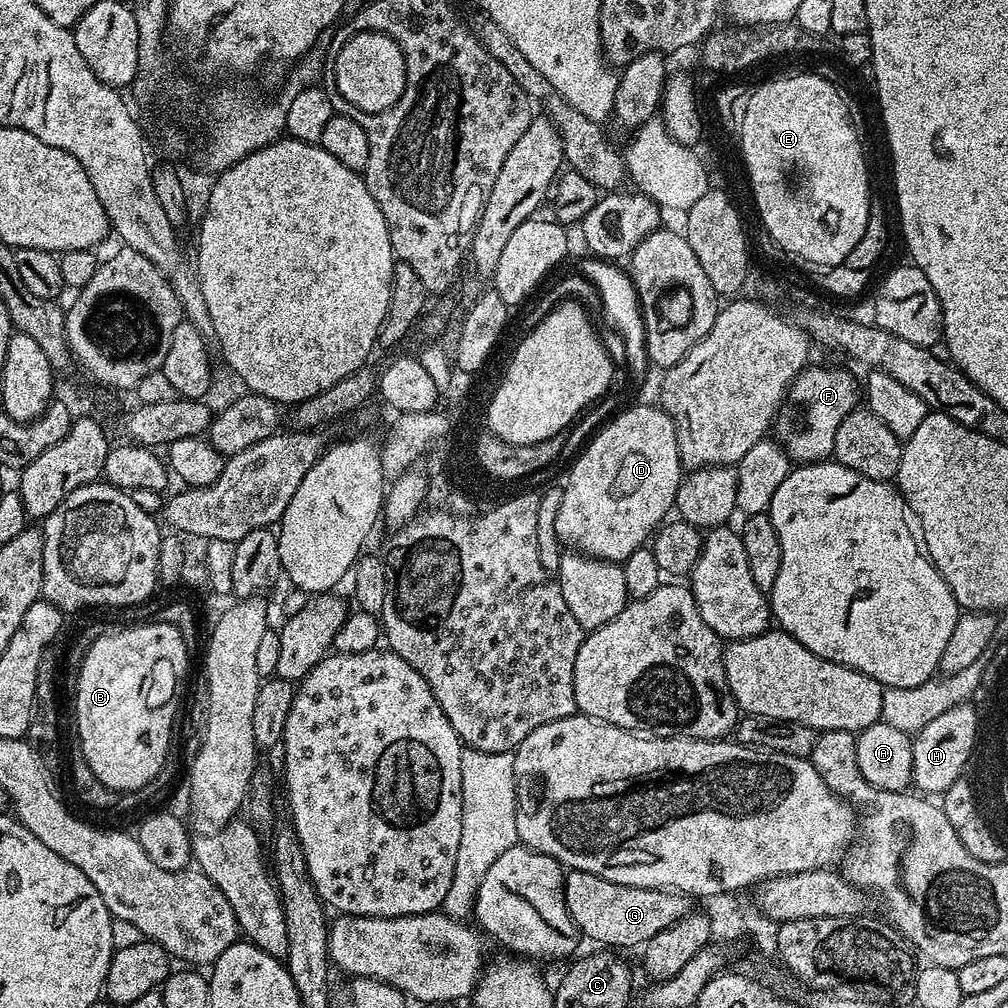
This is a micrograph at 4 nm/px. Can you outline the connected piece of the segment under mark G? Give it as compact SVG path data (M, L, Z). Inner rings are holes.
M569 871L564 878L564 901L566 902L566 910L570 914L570 918L576 924L579 935L581 937L589 936L592 940L597 940L597 945L607 946L612 950L620 950L616 948L632 948L643 946L648 943L650 938L654 938L654 934L658 934L658 930L666 930L666 926L670 926L685 916L690 910L689 897L663 888L635 888L634 886L622 886L610 882L601 876L595 876L589 872Z

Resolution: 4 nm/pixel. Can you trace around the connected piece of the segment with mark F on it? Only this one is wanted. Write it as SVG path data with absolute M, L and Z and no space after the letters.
M806 366L788 386L783 407L774 421L774 439L783 448L789 461L797 465L826 460L834 450L834 434L842 418L850 414L862 400L862 388L844 368L812 368Z

